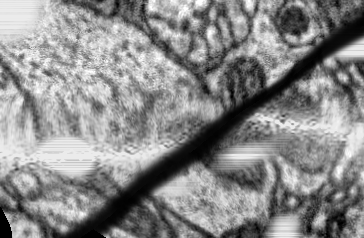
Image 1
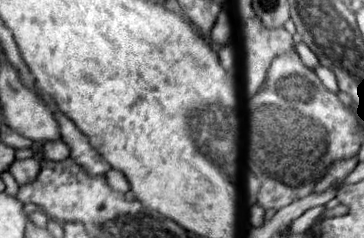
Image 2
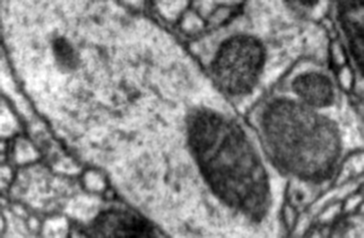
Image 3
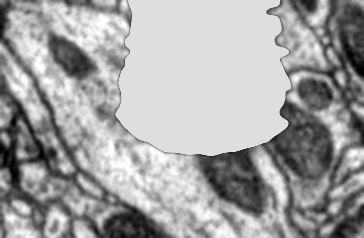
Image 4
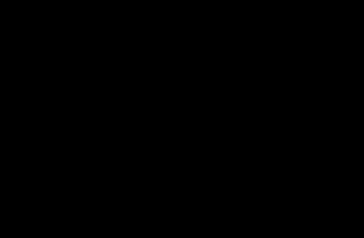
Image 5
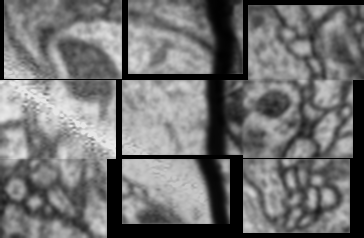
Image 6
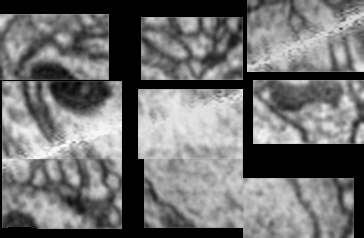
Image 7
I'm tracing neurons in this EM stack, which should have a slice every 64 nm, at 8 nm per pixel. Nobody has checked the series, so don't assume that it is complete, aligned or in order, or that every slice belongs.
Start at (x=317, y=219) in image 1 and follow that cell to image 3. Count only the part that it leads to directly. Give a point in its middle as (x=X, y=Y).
(x=329, y=216)

